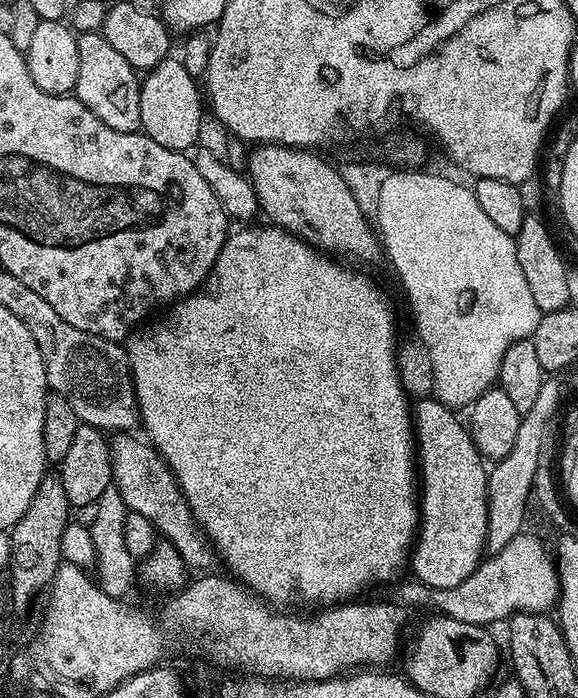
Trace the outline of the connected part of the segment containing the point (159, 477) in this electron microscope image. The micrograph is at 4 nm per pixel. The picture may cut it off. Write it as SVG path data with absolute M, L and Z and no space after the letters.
M116 434L111 437L114 487L122 494L128 511L150 518L157 533L167 543L172 544L174 550L178 550L178 554L182 554L189 569L211 569L208 567L212 564L212 556L214 560L214 549L205 536L204 529L197 524L192 508L180 492L176 475L147 439L135 440L134 437L132 434Z

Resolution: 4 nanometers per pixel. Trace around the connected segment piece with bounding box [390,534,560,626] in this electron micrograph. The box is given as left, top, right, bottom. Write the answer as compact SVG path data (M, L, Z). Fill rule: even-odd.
M521 534L515 536L502 550L481 559L479 568L466 578L466 582L458 582L458 586L450 586L450 590L441 588L427 588L421 580L415 578L401 579L393 583L391 603L400 604L403 608L415 610L415 608L432 608L433 613L449 616L458 622L470 622L481 626L493 626L501 620L507 621L516 615L517 612L543 612L549 611L548 607L555 605L560 598L560 575L556 573L556 561L553 553L536 536Z

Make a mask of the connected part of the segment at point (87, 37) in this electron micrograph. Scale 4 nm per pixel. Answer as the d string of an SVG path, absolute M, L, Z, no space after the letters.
M99 31L81 32L77 35L76 41L78 42L78 82L74 89L76 97L91 112L98 114L98 118L102 118L102 122L106 122L106 126L110 126L110 130L122 130L123 132L141 131L141 77L138 75L137 69L132 68L130 62L126 62L126 58L122 58L122 54L118 54L118 50L114 50L114 46L110 46L110 42L106 42L106 38Z

